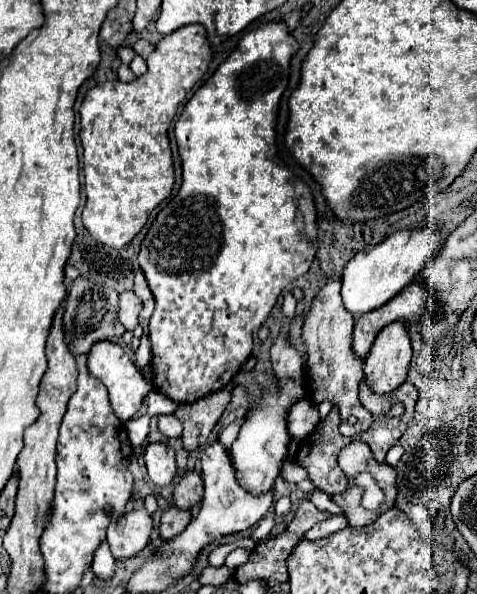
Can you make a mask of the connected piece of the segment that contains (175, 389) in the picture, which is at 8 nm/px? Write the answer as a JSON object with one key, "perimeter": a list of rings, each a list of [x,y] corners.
{"perimeter":[[[268,22],[262,24],[256,30],[250,30],[248,34],[244,34],[238,42],[238,48],[218,66],[218,70],[194,92],[194,96],[186,102],[174,134],[176,134],[176,142],[178,142],[178,152],[180,152],[180,160],[182,160],[182,186],[178,190],[178,194],[158,212],[154,224],[150,226],[140,254],[138,254],[138,262],[140,268],[146,276],[146,282],[154,294],[156,300],[156,308],[154,314],[150,318],[150,342],[152,342],[152,360],[150,360],[150,368],[152,368],[152,386],[158,394],[168,396],[170,400],[174,400],[176,404],[192,404],[200,398],[204,398],[206,394],[218,392],[222,390],[228,382],[232,382],[236,378],[236,374],[240,372],[242,364],[246,362],[246,358],[252,354],[252,334],[256,328],[262,326],[262,322],[266,320],[266,316],[270,314],[270,310],[274,308],[280,292],[284,290],[286,284],[282,284],[282,278],[286,278],[288,282],[296,280],[298,276],[302,276],[304,272],[308,272],[314,254],[316,254],[316,210],[314,210],[314,200],[310,194],[310,188],[306,188],[304,182],[298,180],[298,176],[292,174],[292,170],[280,160],[278,156],[278,146],[276,146],[276,116],[278,116],[278,102],[280,96],[288,84],[288,72],[290,72],[290,58],[296,54],[298,44],[296,40],[288,34],[286,26],[282,22]]]}

